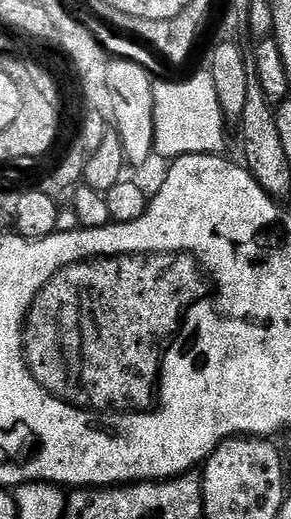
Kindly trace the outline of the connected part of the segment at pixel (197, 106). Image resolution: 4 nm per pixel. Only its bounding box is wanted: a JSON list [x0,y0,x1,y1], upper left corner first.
[153,72,227,159]

